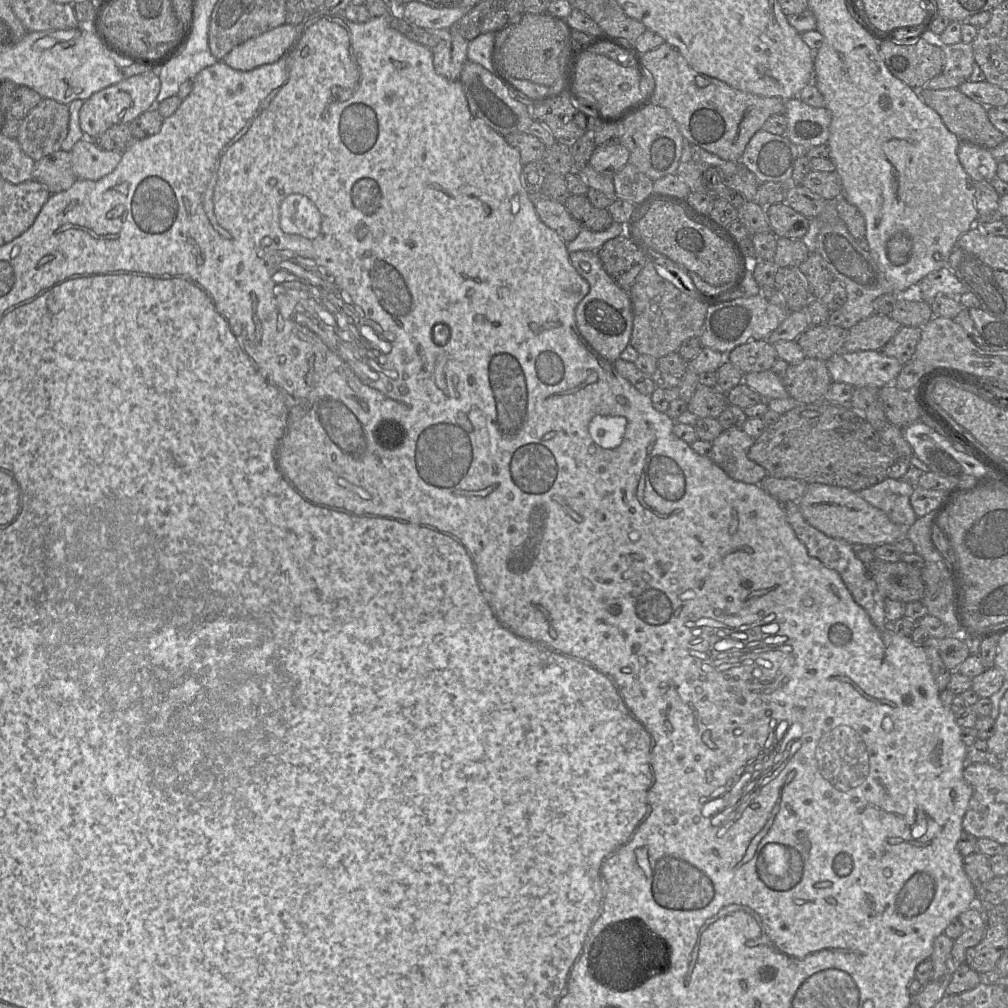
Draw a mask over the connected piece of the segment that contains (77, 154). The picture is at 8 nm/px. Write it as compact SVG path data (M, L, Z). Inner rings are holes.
M84 134L84 138L75 143L71 150L76 180L98 180L111 173L122 158L120 152L98 148L93 139Z

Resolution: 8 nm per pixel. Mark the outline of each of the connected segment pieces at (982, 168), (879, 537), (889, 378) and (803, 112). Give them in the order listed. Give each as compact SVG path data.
M961 142L957 154L961 165L974 182L991 181L996 177L998 162L989 149Z
M808 484L805 494L798 502L804 519L825 535L870 547L893 544L906 537L905 528L894 523L882 510L872 506L858 492L840 486Z
M880 351L839 352L826 361L833 382L880 389L893 384L902 364Z
M792 98L786 102L785 116L788 121L786 137L802 150L827 143L832 118L826 107L812 107Z

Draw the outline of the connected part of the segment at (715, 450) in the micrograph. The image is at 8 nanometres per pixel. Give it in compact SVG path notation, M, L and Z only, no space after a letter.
M724 430L711 442L711 460L730 478L760 485L768 476L766 470L748 458L755 439L741 430Z

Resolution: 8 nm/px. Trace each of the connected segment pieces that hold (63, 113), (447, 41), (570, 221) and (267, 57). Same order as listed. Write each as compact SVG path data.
M42 98L21 121L16 139L24 153L37 162L61 149L69 121L68 105Z
M448 29L437 31L440 42L432 48L435 71L450 80L458 80L464 64L468 61L470 41L461 35L451 35Z
M539 194L531 200L541 221L554 230L566 243L574 240L582 229L581 224L567 211L564 204Z
M286 23L234 47L222 60L231 68L250 71L278 61L296 39L297 27Z

